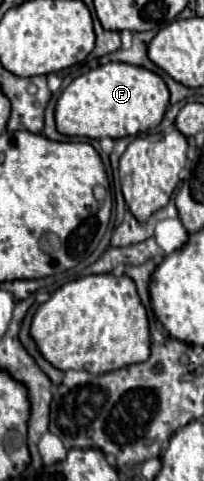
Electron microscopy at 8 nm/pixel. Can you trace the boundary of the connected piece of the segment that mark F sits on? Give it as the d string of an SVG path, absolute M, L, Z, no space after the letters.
M108 62L88 74L74 78L58 98L56 104L56 128L66 136L86 138L122 138L122 132L136 136L156 128L170 102L166 82L142 66L130 66L126 62Z

